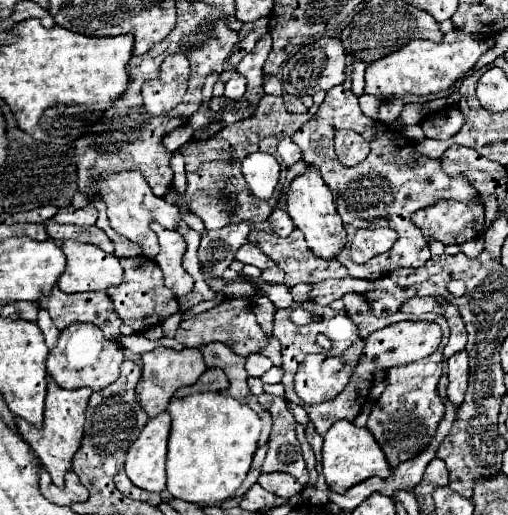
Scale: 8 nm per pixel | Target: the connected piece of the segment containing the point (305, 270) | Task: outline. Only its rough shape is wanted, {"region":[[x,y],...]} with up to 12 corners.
{"region":[[253,228],[249,242],[285,272],[285,286],[345,278],[347,268],[287,238]]}

